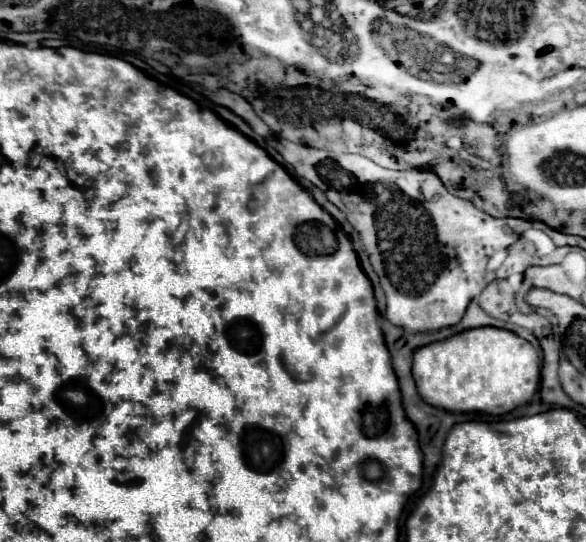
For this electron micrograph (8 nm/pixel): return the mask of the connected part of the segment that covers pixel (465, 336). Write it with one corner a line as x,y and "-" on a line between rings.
496,327
466,329
450,339
418,347
412,355
412,375
420,397
446,411
482,411
504,415
526,405
540,385
536,349
512,331

